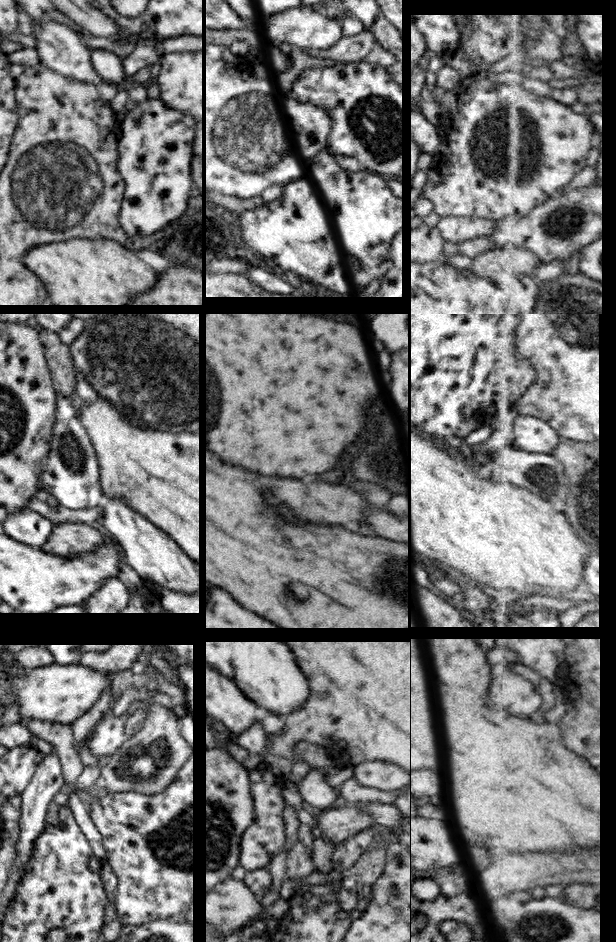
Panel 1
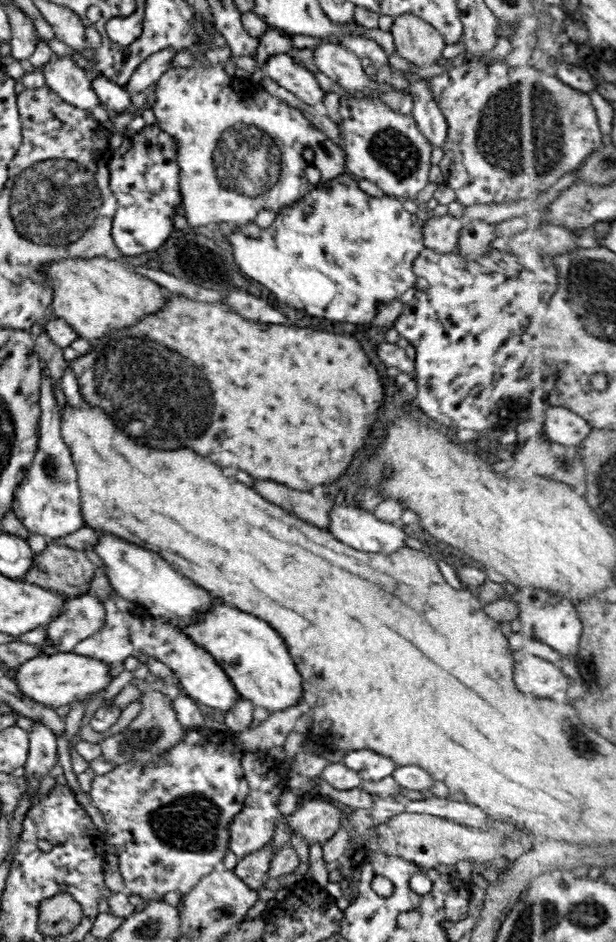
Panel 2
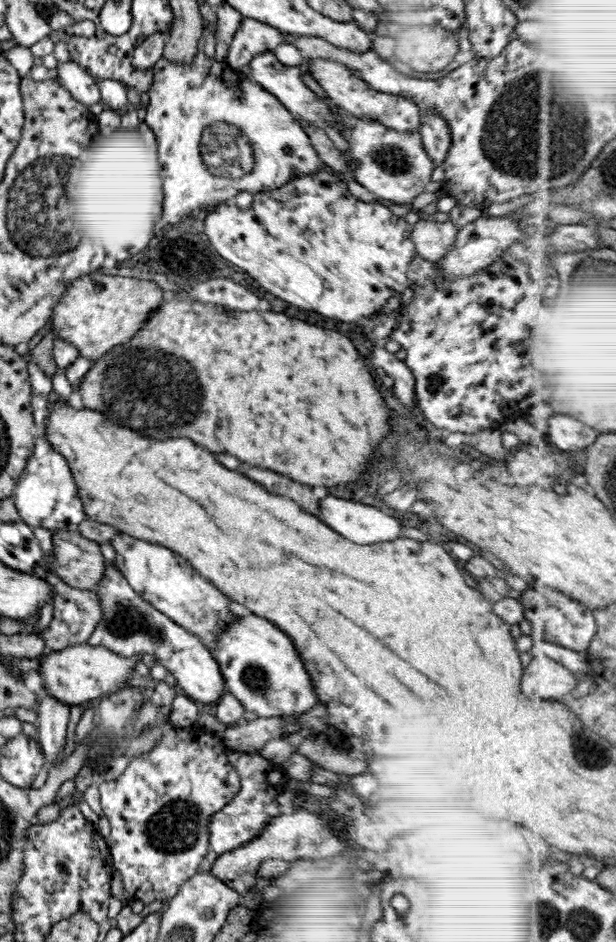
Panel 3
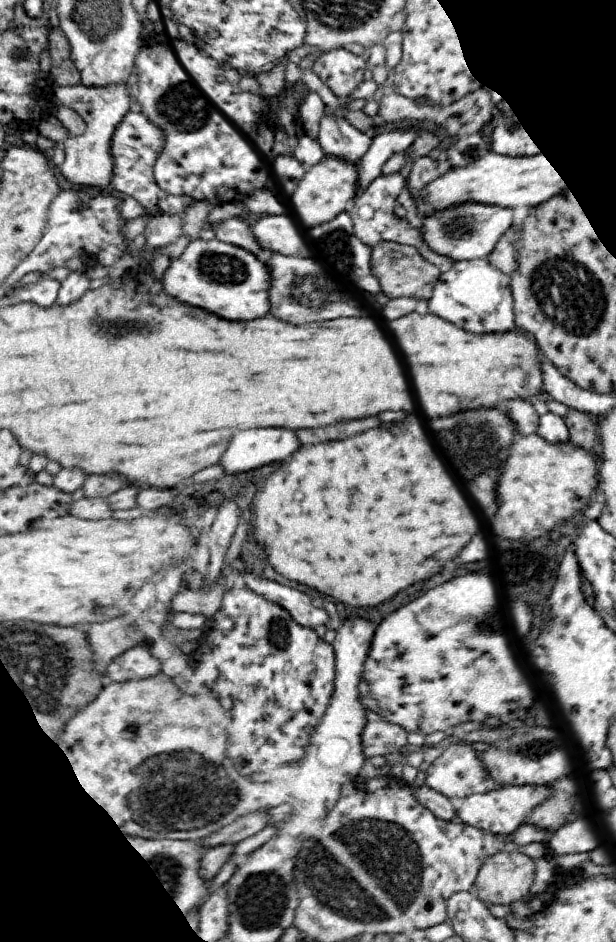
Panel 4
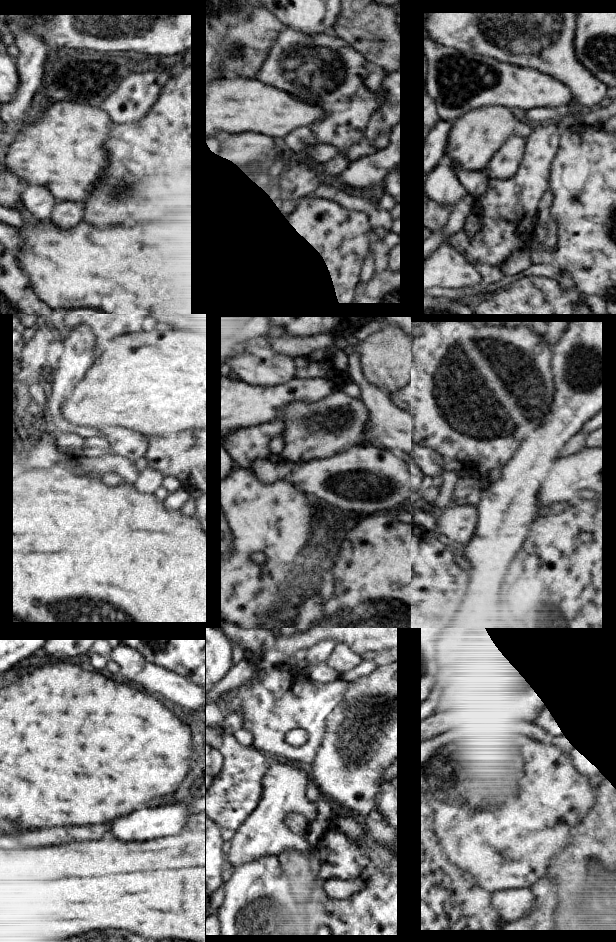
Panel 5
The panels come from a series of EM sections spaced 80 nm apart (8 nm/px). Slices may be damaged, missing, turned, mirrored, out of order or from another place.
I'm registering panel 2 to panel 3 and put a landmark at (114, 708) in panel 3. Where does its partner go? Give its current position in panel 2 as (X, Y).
(104, 708)

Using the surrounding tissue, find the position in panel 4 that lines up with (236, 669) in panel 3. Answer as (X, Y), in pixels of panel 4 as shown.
(248, 264)

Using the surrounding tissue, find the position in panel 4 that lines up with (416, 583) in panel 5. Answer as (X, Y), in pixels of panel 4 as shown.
(422, 672)

